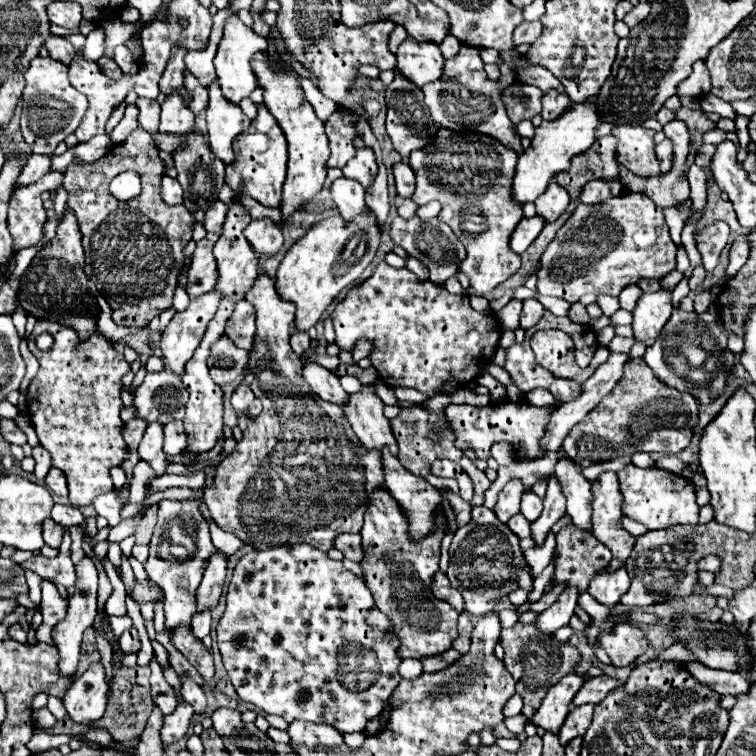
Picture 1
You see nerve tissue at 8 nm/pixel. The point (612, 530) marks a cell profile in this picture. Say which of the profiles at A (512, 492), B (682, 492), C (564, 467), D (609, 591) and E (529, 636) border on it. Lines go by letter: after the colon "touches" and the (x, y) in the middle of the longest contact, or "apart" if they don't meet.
A: apart
B: touches (620, 493)
C: touches (591, 506)
D: touches (616, 568)
E: apart

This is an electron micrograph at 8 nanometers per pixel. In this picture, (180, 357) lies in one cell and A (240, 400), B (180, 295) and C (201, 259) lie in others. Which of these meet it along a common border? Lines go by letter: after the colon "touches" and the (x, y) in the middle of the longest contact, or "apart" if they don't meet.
A: apart
B: touches (185, 308)
C: touches (201, 294)

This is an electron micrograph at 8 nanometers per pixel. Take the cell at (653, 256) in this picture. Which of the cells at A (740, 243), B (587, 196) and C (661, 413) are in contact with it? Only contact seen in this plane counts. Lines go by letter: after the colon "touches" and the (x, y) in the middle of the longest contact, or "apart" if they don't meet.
A: apart
B: touches (603, 200)
C: apart

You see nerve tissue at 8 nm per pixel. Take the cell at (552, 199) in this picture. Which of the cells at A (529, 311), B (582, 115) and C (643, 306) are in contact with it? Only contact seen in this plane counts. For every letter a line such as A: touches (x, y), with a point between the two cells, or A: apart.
A: apart
B: touches (542, 191)
C: apart

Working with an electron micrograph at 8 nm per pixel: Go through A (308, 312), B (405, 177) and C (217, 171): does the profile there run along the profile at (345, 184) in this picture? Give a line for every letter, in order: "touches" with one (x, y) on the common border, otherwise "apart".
A: touches (353, 218)
B: apart
C: apart

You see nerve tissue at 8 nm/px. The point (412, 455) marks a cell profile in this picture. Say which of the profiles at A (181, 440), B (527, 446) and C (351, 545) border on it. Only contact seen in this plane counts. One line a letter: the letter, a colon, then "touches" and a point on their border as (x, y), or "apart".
A: apart
B: touches (450, 432)
C: apart

